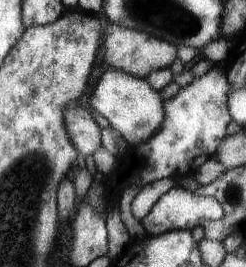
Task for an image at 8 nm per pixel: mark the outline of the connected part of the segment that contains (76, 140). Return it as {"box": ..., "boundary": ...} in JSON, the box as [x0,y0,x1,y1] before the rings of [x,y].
{"box":[66,107,103,156],"boundary":[[[71,107],[66,120],[70,138],[82,154],[94,156],[103,147],[102,127],[86,107]]]}

